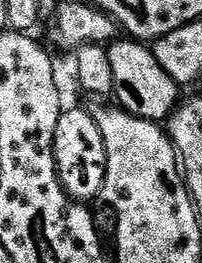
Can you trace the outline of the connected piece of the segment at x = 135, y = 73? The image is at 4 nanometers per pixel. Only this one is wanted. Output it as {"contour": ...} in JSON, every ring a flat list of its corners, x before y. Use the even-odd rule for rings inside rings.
{"contour":[[119,38,106,48,108,62,112,62,114,96,117,107,136,118,162,122,180,103,180,86,156,62,153,51,145,43,133,38]]}

